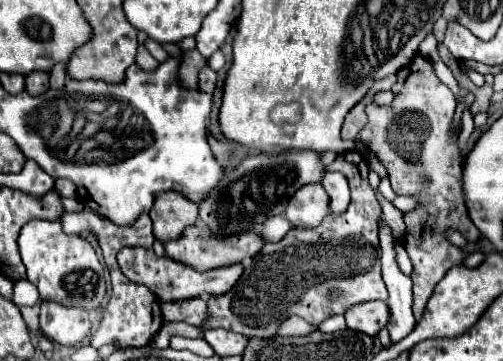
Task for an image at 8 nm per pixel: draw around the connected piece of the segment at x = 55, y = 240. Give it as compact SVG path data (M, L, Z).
M29 221L23 225L19 233L19 251L21 259L27 267L27 281L31 281L37 291L41 301L55 301L63 307L83 307L87 311L97 311L101 307L101 301L105 297L105 275L103 275L103 265L97 259L95 249L89 245L87 239L77 237L77 235L67 235L61 231L59 221Z

